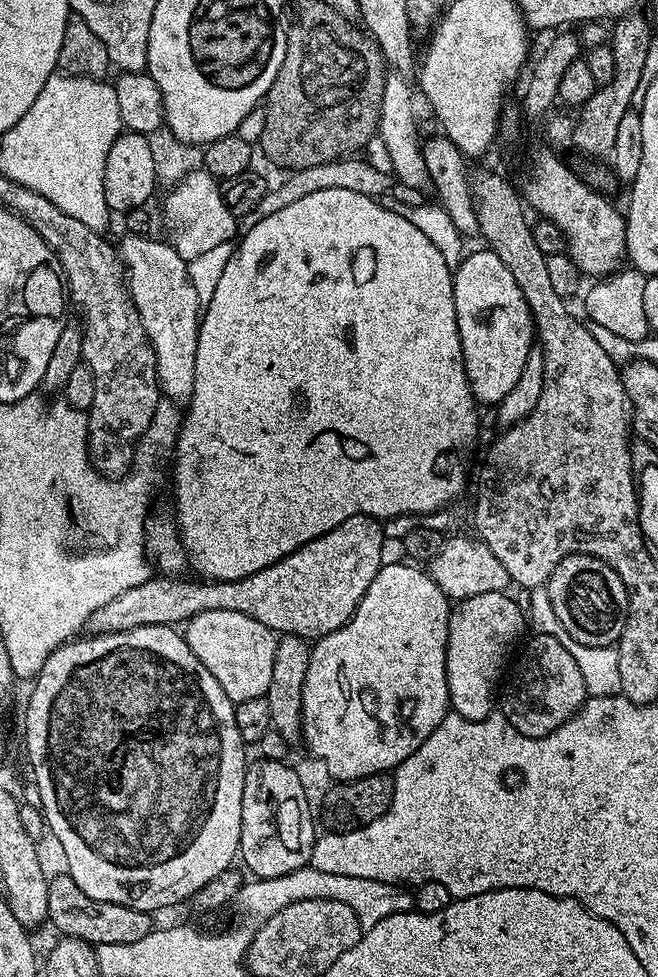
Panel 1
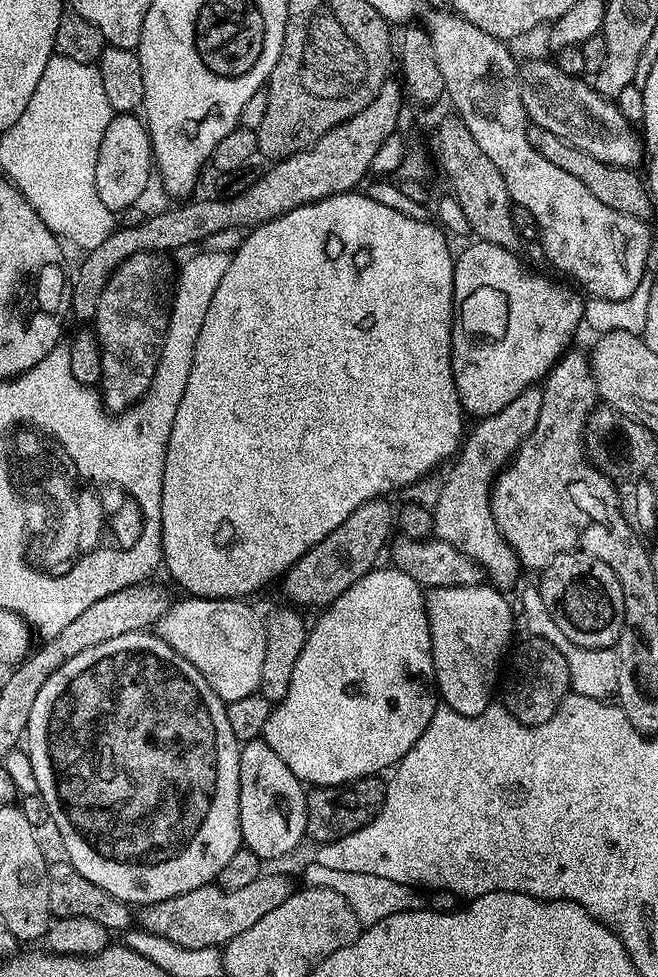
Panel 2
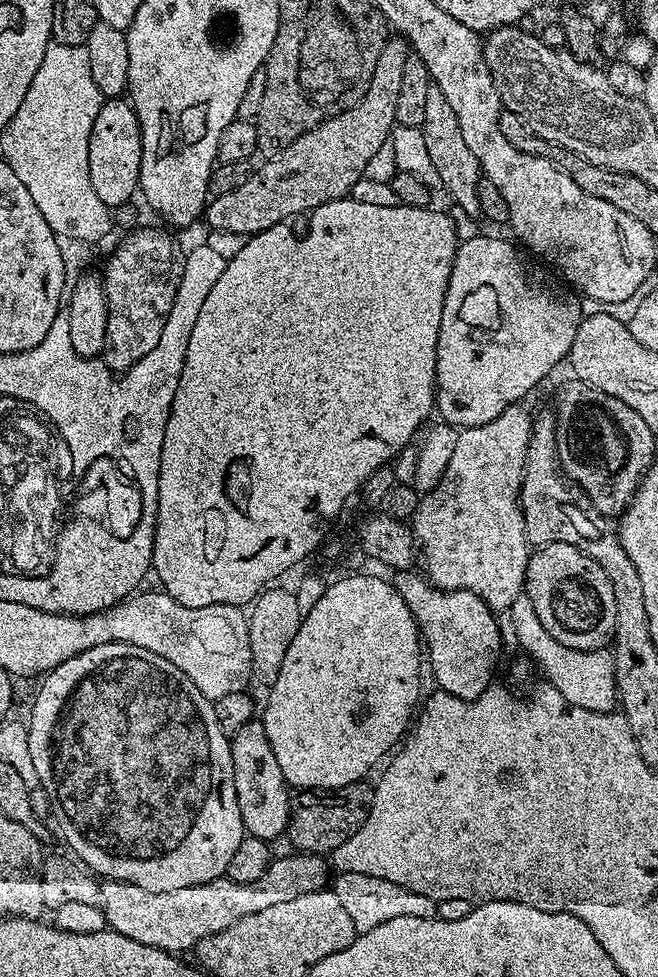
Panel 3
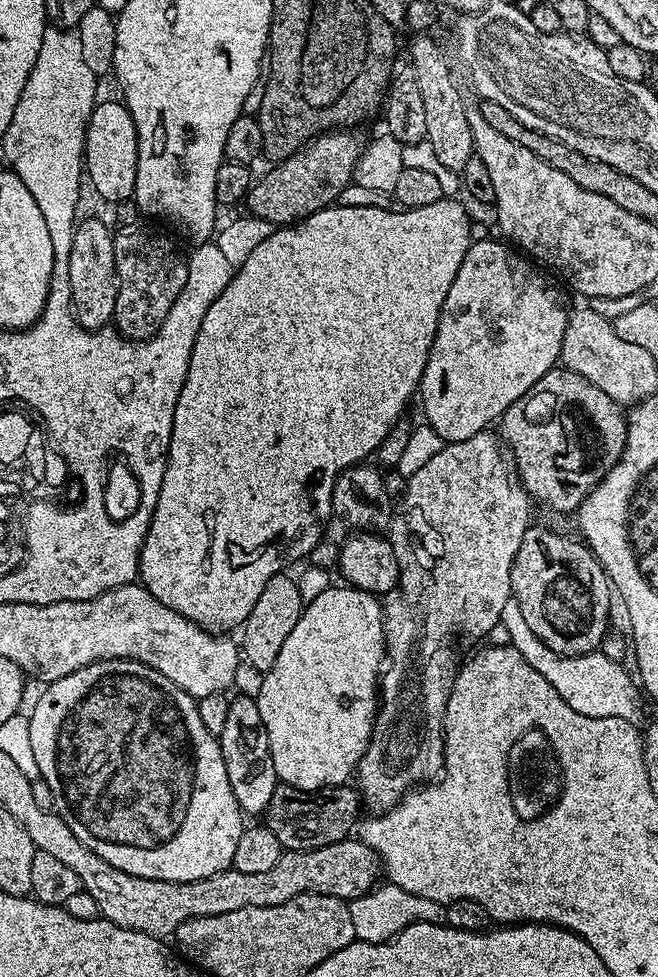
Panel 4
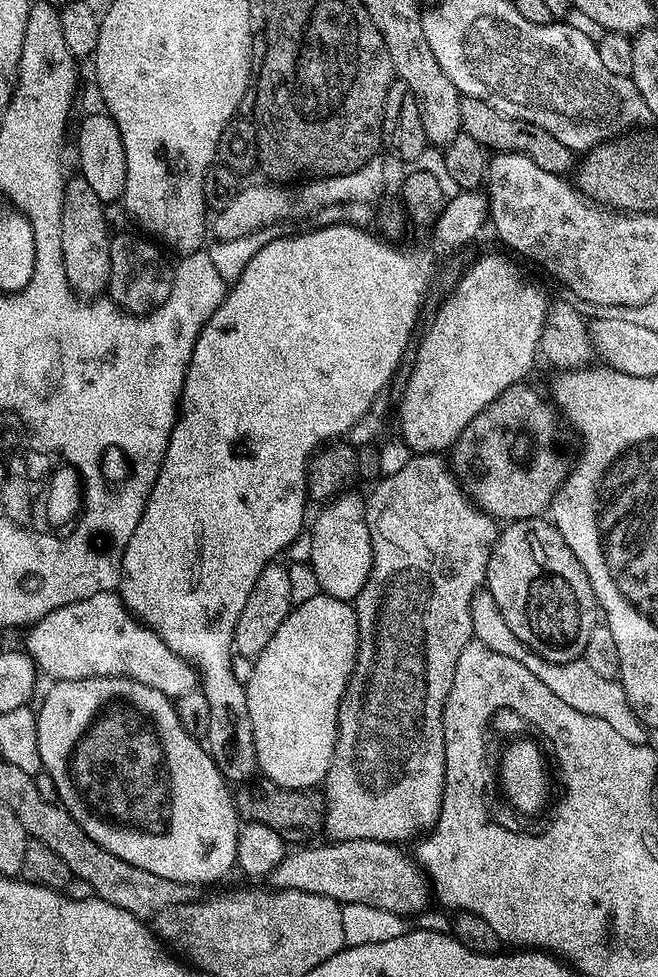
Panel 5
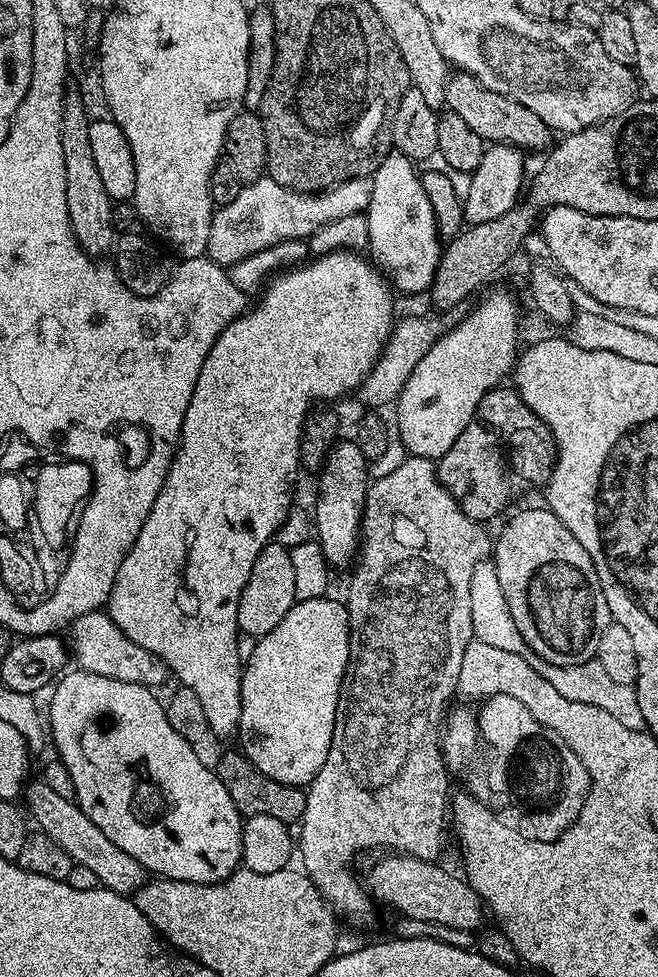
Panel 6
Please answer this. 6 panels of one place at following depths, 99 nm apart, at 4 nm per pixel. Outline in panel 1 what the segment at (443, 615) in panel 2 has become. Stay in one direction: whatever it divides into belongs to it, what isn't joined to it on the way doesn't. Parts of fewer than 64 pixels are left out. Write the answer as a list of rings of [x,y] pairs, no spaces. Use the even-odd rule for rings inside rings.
[[[507,591],[474,594],[474,598],[459,601],[450,614],[446,650],[448,703],[455,715],[467,720],[485,720],[493,715],[498,685],[521,643],[526,612],[508,595]]]

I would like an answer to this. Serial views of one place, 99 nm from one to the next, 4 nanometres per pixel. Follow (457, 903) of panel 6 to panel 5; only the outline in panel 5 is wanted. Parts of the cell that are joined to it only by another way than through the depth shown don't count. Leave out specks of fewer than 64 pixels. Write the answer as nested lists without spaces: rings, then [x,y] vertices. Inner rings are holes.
[[[332,840],[328,844],[320,843],[300,846],[285,854],[282,862],[274,866],[271,887],[317,892],[326,898],[334,898],[342,906],[378,906],[409,918],[429,907],[430,881],[415,859],[400,849],[403,847],[399,843],[387,840]]]

